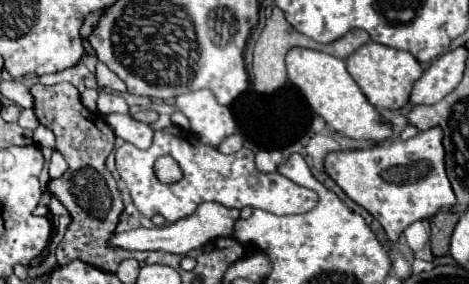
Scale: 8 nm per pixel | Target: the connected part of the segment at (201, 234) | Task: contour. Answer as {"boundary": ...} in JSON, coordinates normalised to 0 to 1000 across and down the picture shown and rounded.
{"boundary":[[[429,715],[416,750],[365,785],[365,792],[348,792],[348,799],[322,799],[322,806],[284,806],[271,820],[249,820],[237,842],[241,870],[262,870],[262,877],[279,877],[279,884],[356,884],[356,891],[377,891],[377,898],[399,898],[407,877],[433,870],[437,856],[463,842],[463,835],[493,835],[497,827],[497,799],[510,771],[510,736],[488,736],[471,715]]]}

